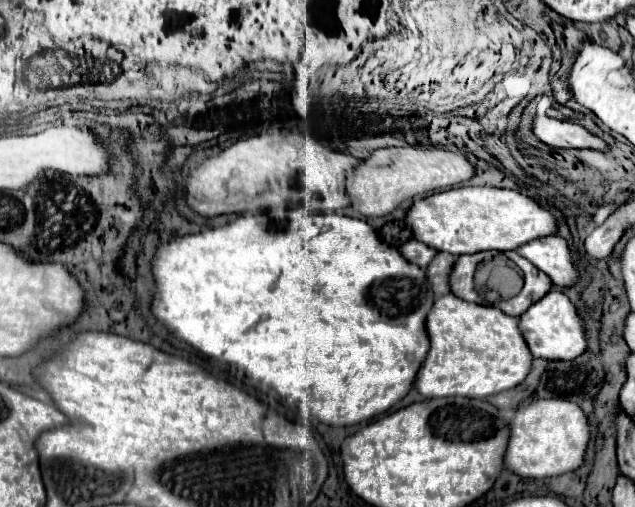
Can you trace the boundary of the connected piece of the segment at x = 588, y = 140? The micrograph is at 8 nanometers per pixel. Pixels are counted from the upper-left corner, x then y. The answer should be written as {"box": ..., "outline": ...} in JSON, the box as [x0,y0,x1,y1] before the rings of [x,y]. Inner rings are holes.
{"box":[532,116,606,150],"outline":[[[534,116],[532,122],[532,132],[538,140],[552,148],[596,148],[596,150],[606,150],[606,144],[584,130],[578,124],[572,122],[562,122],[556,118],[548,116]]]}

